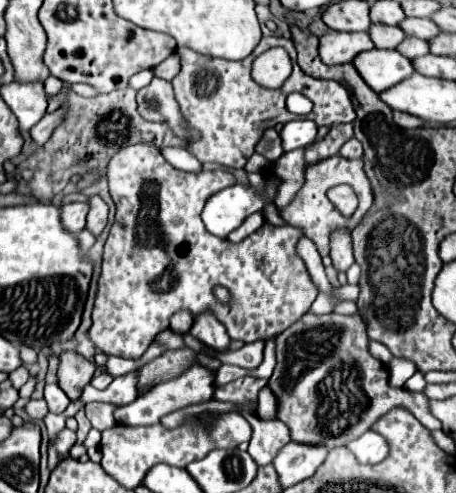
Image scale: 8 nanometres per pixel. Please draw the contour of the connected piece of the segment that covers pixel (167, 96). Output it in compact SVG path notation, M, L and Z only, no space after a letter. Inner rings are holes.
M154 77L148 87L138 91L136 99L138 99L138 113L142 115L142 119L170 125L174 135L178 135L184 141L188 141L190 137L198 137L198 133L190 131L184 123L184 117L174 99L172 83Z

